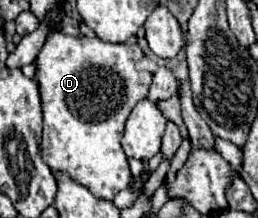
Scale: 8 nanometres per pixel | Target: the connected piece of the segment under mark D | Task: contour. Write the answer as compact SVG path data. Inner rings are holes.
M60 30L48 34L38 58L36 78L42 96L44 110L44 132L42 132L42 158L52 170L68 172L76 182L86 186L94 196L112 200L120 190L130 186L130 168L126 154L122 152L120 138L124 134L124 122L130 108L148 94L152 80L150 72L138 70L136 62L142 58L138 44L110 44L100 38L72 38Z

